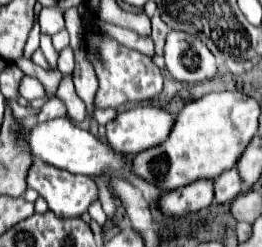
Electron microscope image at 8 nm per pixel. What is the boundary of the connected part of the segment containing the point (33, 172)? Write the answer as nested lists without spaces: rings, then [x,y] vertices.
[[[39,159],[33,160],[30,165],[26,183],[46,199],[52,213],[66,219],[80,217],[88,211],[90,203],[98,199],[98,189],[92,179],[54,169]]]

